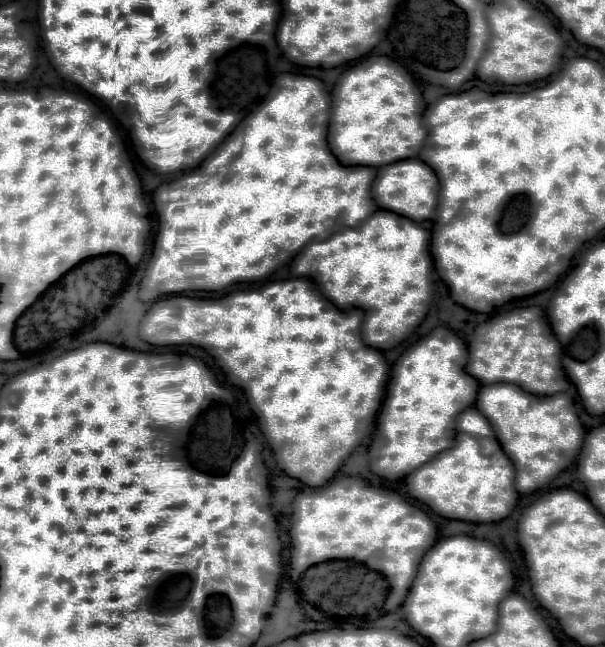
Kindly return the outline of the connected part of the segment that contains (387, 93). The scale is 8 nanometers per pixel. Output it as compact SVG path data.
M368 57L342 79L346 81L332 91L332 117L328 123L328 147L340 165L382 167L402 159L414 159L426 141L426 127L420 115L420 111L424 111L424 103L414 77L388 57Z

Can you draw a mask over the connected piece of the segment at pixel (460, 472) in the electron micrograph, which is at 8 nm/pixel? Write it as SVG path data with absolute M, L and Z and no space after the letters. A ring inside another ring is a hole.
M474 407L460 413L458 419L454 447L438 453L406 477L408 495L446 519L468 523L502 521L518 501L518 493L514 491L514 465L498 445L488 421Z

